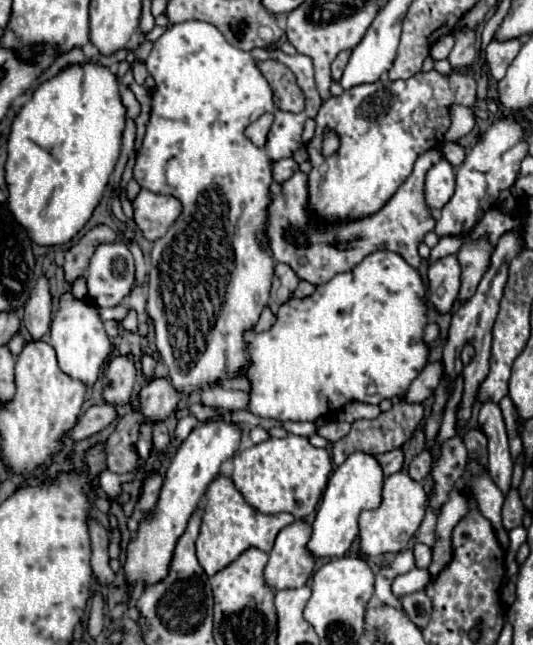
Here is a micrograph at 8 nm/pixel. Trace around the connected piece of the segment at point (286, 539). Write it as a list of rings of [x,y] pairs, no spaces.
[[[296,520],[276,536],[274,548],[268,554],[270,560],[264,570],[268,586],[274,590],[296,588],[310,580],[316,566],[316,558],[308,550],[310,538],[312,524],[306,520]]]

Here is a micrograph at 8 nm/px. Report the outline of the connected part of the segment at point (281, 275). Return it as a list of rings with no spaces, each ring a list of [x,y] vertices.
[[[276,264],[276,272],[274,272],[274,282],[272,282],[272,294],[270,298],[276,304],[284,304],[292,292],[298,286],[298,276],[294,274],[294,270],[290,270],[290,266],[286,264]]]

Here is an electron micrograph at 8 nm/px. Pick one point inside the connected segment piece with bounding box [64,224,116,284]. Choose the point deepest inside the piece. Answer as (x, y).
(77, 257)

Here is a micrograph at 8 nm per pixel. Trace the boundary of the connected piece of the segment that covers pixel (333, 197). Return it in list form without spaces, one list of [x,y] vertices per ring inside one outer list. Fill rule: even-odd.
[[[436,70],[418,72],[414,78],[408,80],[394,80],[394,82],[374,82],[374,84],[360,84],[350,90],[344,90],[342,96],[330,96],[324,100],[316,120],[314,138],[306,144],[308,162],[312,170],[308,174],[308,212],[310,218],[326,220],[330,224],[346,224],[366,216],[376,214],[392,194],[406,182],[412,174],[414,162],[420,154],[430,148],[436,148],[436,140],[444,140],[446,130],[450,128],[450,106],[462,104],[472,106],[476,100],[476,80],[472,78],[472,70],[466,74],[450,74],[442,76]],[[326,130],[334,130],[340,134],[340,150],[328,158],[320,154],[322,136]]]

